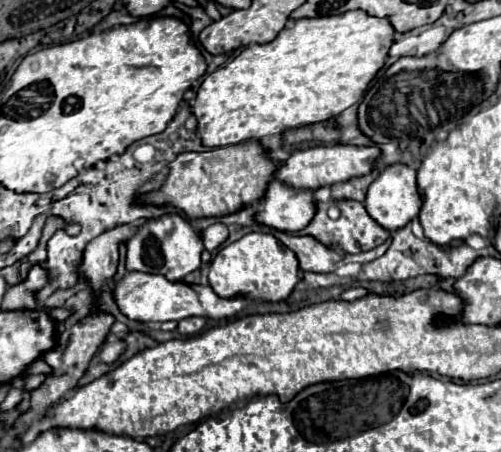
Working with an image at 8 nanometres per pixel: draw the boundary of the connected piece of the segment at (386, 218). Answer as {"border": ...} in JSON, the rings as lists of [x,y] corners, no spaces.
{"border":[[[407,164],[387,166],[371,182],[367,198],[365,198],[365,208],[369,216],[375,218],[387,230],[397,230],[397,228],[403,228],[407,222],[411,222],[419,214],[419,208],[421,208],[421,196],[419,196],[417,182],[415,182],[415,170],[409,168]]]}

